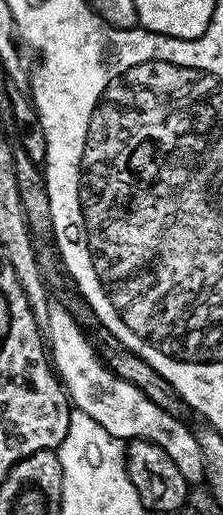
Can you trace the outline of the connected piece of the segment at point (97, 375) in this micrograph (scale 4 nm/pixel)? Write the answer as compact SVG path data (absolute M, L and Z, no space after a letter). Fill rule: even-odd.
M58 304L52 305L51 315L45 323L45 334L49 339L49 357L53 369L59 375L67 397L74 409L85 412L105 428L114 438L134 440L144 438L146 442L157 444L169 452L169 460L177 464L181 476L189 484L204 481L205 460L201 456L201 446L195 439L195 430L187 427L184 419L175 418L165 408L157 408L141 388L121 380L99 356L98 349L87 339L87 334L67 315L67 310Z

